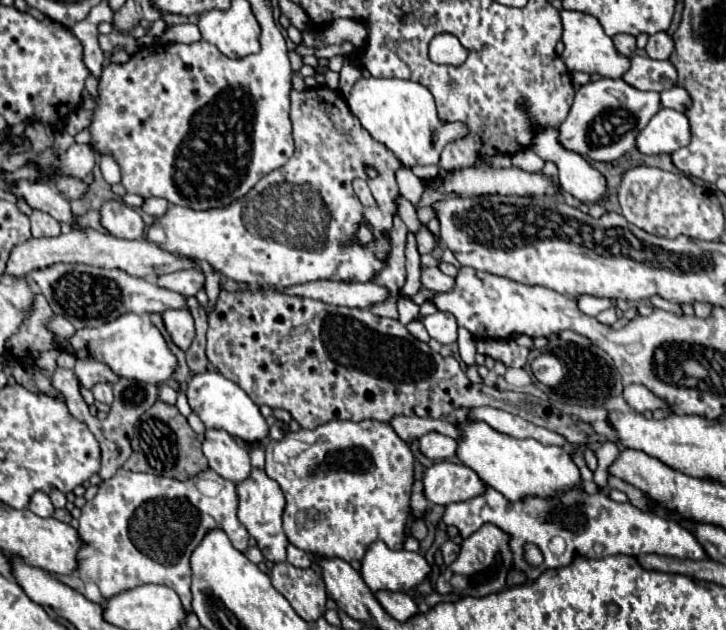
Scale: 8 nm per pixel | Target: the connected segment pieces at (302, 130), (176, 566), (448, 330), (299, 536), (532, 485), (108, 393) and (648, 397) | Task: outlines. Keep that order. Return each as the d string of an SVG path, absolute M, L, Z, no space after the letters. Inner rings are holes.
M320 86L314 90L292 90L290 94L292 110L292 134L296 142L294 156L280 168L266 178L262 178L246 198L240 198L238 202L222 208L222 210L190 210L182 206L170 206L168 212L154 220L154 224L146 232L146 240L154 242L166 252L182 254L196 260L206 260L226 278L250 282L250 284L266 284L266 286L288 286L288 284L300 284L310 280L354 280L354 282L368 282L380 268L382 260L388 252L388 242L380 234L384 230L392 228L392 216L396 214L394 200L398 196L398 186L394 180L394 172L402 168L398 158L386 150L386 146L374 142L366 130L362 130L358 118L350 114L350 108L346 100L330 90L328 86ZM364 164L376 166L380 172L378 178L368 178L364 172ZM364 178L370 186L370 192L376 200L374 208L364 208L360 200L356 198L352 190L352 180ZM246 204L250 204L252 214L252 230L246 228L242 222L242 214ZM360 220L368 220L378 236L378 242L360 248L360 246L340 246L342 240L350 238Z
M120 468L110 480L98 486L96 496L90 502L86 502L82 508L80 528L78 528L78 536L82 542L82 548L78 550L80 580L96 584L102 596L106 598L146 582L164 584L180 596L184 612L192 614L190 556L196 550L196 546L202 542L202 538L210 530L224 530L238 552L248 550L250 534L246 526L238 520L236 508L238 508L238 496L234 482L224 480L212 468L206 468L186 480L156 476L148 472L128 472Z
M436 312L432 316L420 316L418 318L424 328L428 330L430 338L438 340L440 344L452 344L456 342L456 336L458 336L458 326L456 326L456 318L452 314L446 314L446 312Z
M332 420L332 422L326 422L326 424L322 424L322 426L314 428L314 430L304 430L304 428L302 428L302 430L298 430L298 432L290 432L290 434L286 434L286 440L284 440L282 444L286 444L288 438L294 440L296 444L302 444L302 450L294 450L294 452L290 450L290 454L294 454L294 456L290 456L286 462L276 462L276 460L272 458L272 454L274 454L274 446L280 444L280 442L268 442L268 444L266 444L266 462L268 462L266 474L280 484L280 488L282 488L282 492L284 492L284 496L286 496L284 532L286 532L288 540L290 540L294 546L298 546L300 550L306 550L306 552L310 552L310 554L320 554L320 556L328 556L328 558L338 556L338 558L342 558L342 560L346 560L346 562L350 562L350 560L362 560L362 556L364 556L364 552L366 552L366 546L372 544L374 540L386 542L386 546L392 548L392 550L400 550L400 548L402 548L402 544L404 544L404 526L406 526L406 518L408 518L408 514L410 514L410 504L408 504L408 502L410 502L410 492L412 492L412 482L414 482L414 456L412 456L408 444L396 436L396 432L390 428L390 424L384 424L384 422L382 422L382 426L380 426L380 424L374 422L374 420L362 420L362 422ZM298 512L306 512L306 524L304 524L304 526L298 524Z
M470 418L454 426L462 432L462 438L458 438L458 450L456 450L458 460L464 466L472 468L482 478L484 484L496 488L508 500L518 500L518 498L524 498L526 494L538 494L538 496L556 494L558 490L580 486L582 482L578 466L572 462L566 448L562 446L546 446L534 438L518 440L502 432L496 432L486 422L476 422Z
M104 382L92 386L92 396L94 396L94 400L100 402L100 404L112 404L112 400L114 400L114 398L112 398L112 388L110 388L110 384L104 384Z
M626 386L624 388L624 398L628 400L628 404L636 410L636 412L646 412L646 410L650 410L650 412L654 412L654 410L664 410L664 412L672 412L672 406L666 402L666 400L662 400L662 398L658 398L654 392L650 392L650 390L646 390L644 386Z

